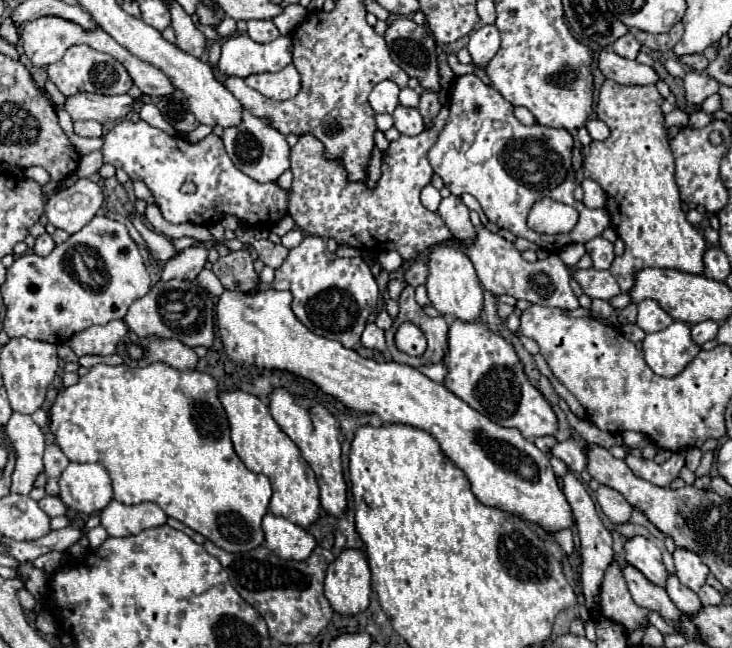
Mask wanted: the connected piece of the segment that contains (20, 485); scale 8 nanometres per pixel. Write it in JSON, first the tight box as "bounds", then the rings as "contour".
{"bounds":[6,412,44,494],"contour":[[[14,412],[8,420],[6,434],[16,448],[16,468],[12,472],[10,492],[28,494],[34,488],[34,478],[44,470],[44,434],[28,414],[20,412]]]}

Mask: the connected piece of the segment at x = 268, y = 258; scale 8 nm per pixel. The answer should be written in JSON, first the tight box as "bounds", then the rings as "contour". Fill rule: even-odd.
{"bounds":[252,240,288,268],"contour":[[[256,240],[252,246],[258,252],[258,258],[272,268],[280,268],[284,258],[288,256],[288,250],[282,244],[272,244],[268,240]]]}

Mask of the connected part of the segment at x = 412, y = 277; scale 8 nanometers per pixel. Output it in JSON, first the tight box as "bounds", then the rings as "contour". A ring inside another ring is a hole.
{"bounds":[406,260,428,286],"contour":[[[416,260],[408,270],[406,270],[406,282],[410,286],[420,286],[420,284],[426,284],[426,278],[428,278],[428,266],[426,262],[422,260]]]}

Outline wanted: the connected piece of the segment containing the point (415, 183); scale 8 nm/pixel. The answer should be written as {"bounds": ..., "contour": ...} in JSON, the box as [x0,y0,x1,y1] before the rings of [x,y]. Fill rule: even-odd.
{"bounds":[288,106,454,260],"contour":[[[442,106],[430,128],[424,128],[418,136],[400,136],[390,142],[382,154],[382,176],[372,190],[366,182],[350,182],[340,158],[326,158],[322,142],[314,134],[302,134],[290,152],[290,168],[294,172],[292,194],[288,214],[296,226],[306,234],[334,238],[338,246],[352,246],[368,252],[396,250],[402,260],[412,260],[424,250],[450,242],[454,236],[438,216],[438,240],[426,240],[436,228],[436,214],[426,210],[420,202],[420,190],[432,180],[432,166],[428,162],[428,150],[438,140],[438,134],[448,122],[448,106]]]}

